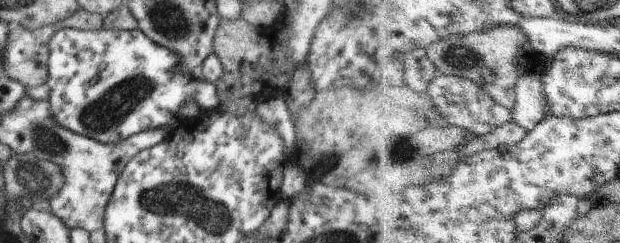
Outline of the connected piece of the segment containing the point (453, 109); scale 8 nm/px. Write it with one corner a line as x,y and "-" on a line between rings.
439,74
430,86
429,94
451,125
465,127
479,136
495,132
514,120
514,112
497,102
497,99
478,82
456,74

